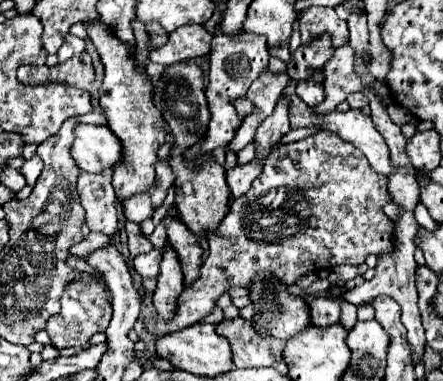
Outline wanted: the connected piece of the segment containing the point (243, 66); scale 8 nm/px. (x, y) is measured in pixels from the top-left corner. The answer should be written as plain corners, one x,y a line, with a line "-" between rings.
218,31
212,39
212,51
210,51
210,83
206,87
206,99
212,113
206,137
188,151
188,155
200,155
206,151
212,151
216,147
226,147
240,125
240,119
236,115
236,109
232,107
232,99
236,95
246,95
250,83
260,75
262,69
268,67
268,47
264,35
252,35
246,31
238,31
236,35
226,35

